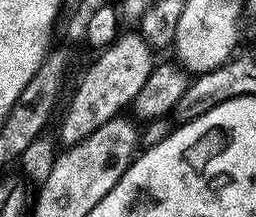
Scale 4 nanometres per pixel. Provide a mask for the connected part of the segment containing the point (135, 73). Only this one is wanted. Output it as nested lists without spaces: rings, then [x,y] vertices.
[[[139,34],[117,36],[115,42],[97,56],[100,57],[85,70],[84,77],[68,104],[68,113],[60,124],[61,145],[82,142],[82,138],[94,134],[98,126],[121,115],[131,105],[138,90],[142,90],[142,85],[146,83],[146,78],[150,78],[154,67],[153,49],[148,47],[143,36]]]

